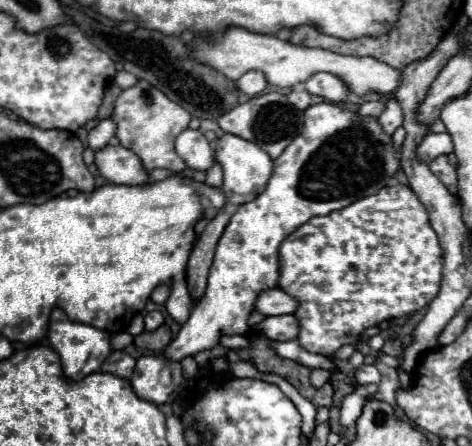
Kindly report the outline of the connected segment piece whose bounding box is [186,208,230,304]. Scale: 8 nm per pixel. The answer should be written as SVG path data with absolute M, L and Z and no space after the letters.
M222 208L222 212L208 222L206 230L200 234L198 242L194 244L194 250L190 254L190 260L188 260L188 276L186 276L186 282L188 282L188 292L190 292L190 298L192 298L192 304L196 304L204 292L206 292L206 286L208 286L208 272L210 272L210 266L212 266L212 260L214 260L214 250L216 250L216 244L230 220L230 214L224 212L228 208Z

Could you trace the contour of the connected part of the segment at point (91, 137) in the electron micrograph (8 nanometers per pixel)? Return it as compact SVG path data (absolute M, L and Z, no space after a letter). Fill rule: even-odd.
M110 118L106 120L100 120L90 132L88 132L88 144L92 150L98 150L98 148L104 148L108 144L108 140L114 136L116 132L116 126Z

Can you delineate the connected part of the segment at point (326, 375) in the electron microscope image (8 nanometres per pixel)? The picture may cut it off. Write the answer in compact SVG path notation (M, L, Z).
M314 368L312 374L310 374L310 382L314 388L320 388L324 382L328 382L332 378L332 370L326 370L326 368Z

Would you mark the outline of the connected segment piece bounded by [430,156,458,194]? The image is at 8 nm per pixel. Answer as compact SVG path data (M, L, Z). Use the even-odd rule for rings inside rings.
M438 156L436 160L430 162L430 170L442 180L442 184L452 192L456 194L456 168L448 162L448 156Z

